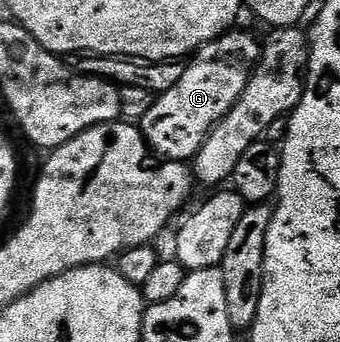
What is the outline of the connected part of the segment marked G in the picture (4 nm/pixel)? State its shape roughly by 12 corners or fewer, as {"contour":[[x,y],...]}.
{"contour":[[227,31],[189,58],[140,128],[159,158],[193,162],[262,56]]}

